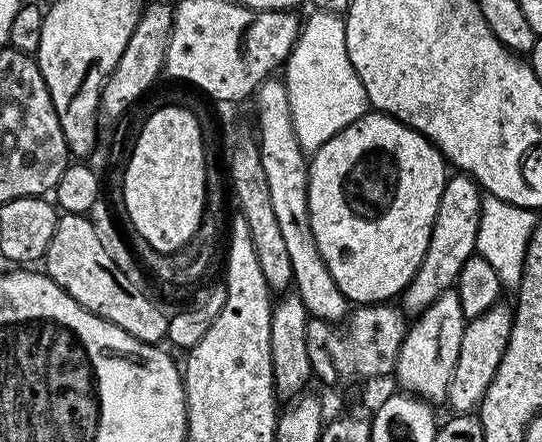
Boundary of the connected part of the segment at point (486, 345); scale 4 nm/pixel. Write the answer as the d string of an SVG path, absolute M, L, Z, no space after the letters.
M498 301L494 307L487 309L487 313L466 322L463 342L459 345L459 361L455 361L447 400L448 406L454 407L454 412L469 413L472 407L474 410L480 404L481 398L487 393L487 385L491 385L495 377L495 369L499 369L499 361L503 361L512 324L513 309L505 301Z

